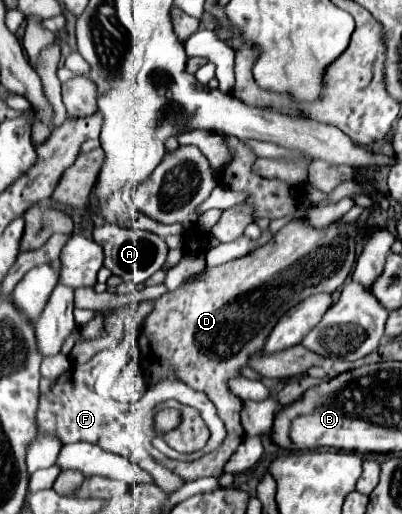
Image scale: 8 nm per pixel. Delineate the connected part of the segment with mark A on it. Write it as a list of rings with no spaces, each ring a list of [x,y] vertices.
[[[110,223],[94,227],[92,239],[104,249],[104,267],[134,285],[144,283],[150,275],[160,271],[162,267],[152,267],[152,263],[164,261],[164,257],[168,253],[168,247],[162,243],[162,239],[158,235],[148,233],[148,231],[134,231],[134,229],[126,229],[126,227],[118,227],[118,225],[110,225]]]

